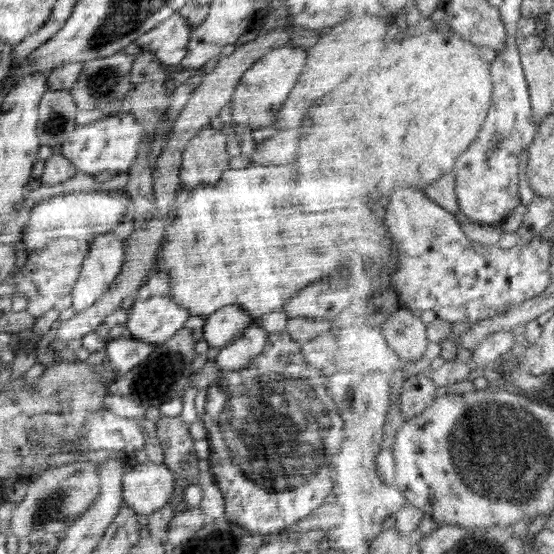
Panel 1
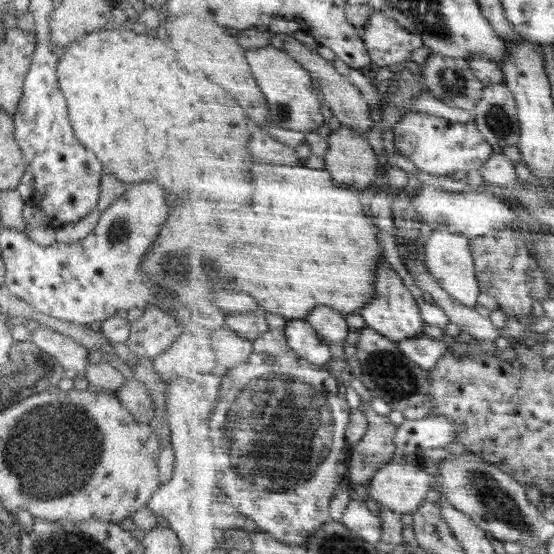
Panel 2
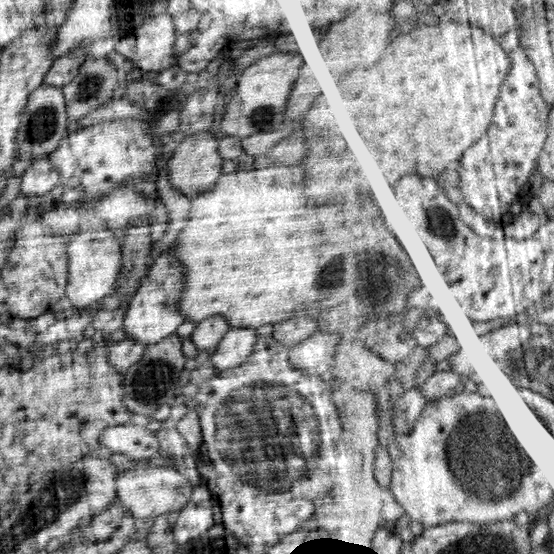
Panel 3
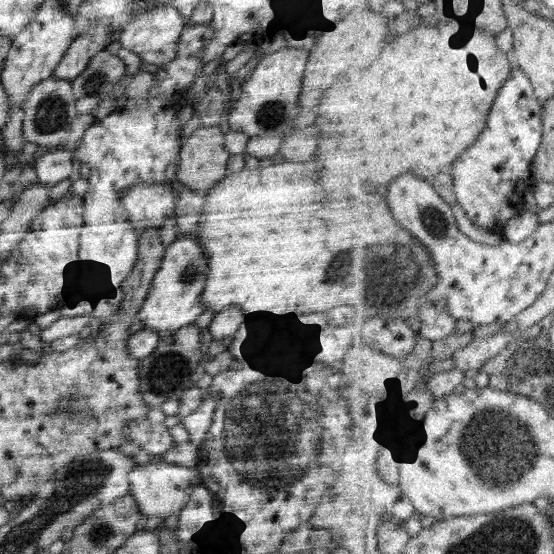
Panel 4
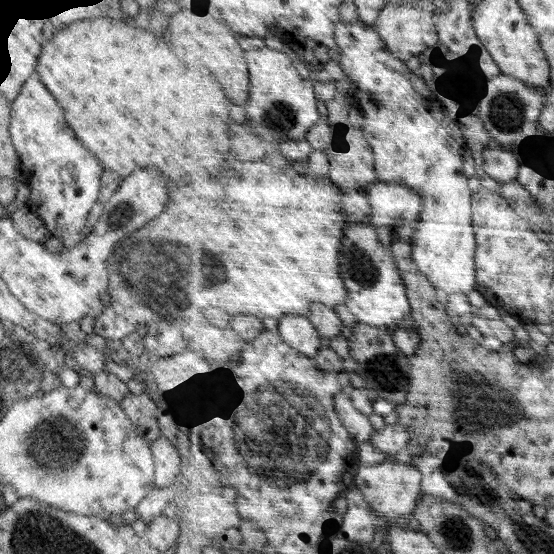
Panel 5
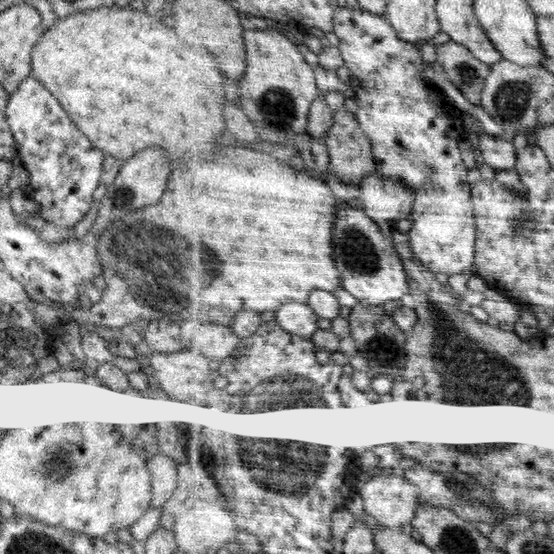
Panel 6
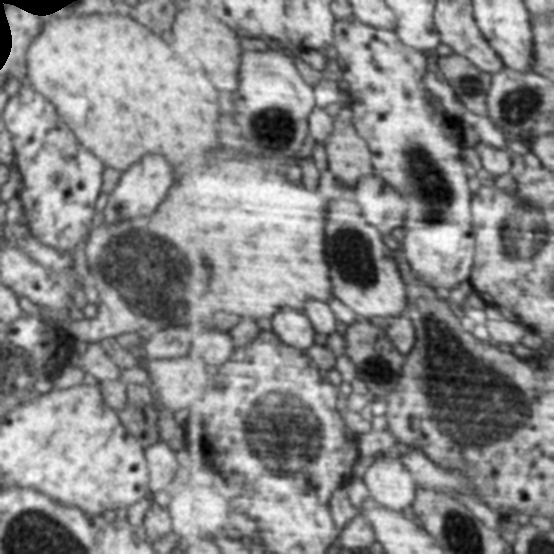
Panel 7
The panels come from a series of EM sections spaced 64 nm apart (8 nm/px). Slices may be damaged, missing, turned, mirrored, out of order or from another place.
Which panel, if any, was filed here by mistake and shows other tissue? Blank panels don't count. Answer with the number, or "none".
none

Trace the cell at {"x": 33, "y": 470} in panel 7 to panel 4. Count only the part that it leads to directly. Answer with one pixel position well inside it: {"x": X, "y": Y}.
{"x": 479, "y": 452}

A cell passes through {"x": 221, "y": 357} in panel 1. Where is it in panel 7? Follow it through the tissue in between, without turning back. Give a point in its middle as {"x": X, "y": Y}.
{"x": 295, "y": 327}

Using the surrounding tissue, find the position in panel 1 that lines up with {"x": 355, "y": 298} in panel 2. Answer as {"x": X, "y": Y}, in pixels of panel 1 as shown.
{"x": 198, "y": 298}

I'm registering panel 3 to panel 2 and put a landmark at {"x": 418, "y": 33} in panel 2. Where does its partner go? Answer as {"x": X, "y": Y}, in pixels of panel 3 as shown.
{"x": 125, "y": 39}

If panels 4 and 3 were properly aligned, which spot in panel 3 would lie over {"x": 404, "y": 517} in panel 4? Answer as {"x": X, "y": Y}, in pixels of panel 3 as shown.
{"x": 397, "y": 521}

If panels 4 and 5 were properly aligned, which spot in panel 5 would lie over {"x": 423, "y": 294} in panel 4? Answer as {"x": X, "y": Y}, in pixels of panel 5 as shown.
{"x": 130, "y": 294}

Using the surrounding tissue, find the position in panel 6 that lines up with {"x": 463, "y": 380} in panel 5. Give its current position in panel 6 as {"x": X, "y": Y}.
{"x": 464, "y": 358}

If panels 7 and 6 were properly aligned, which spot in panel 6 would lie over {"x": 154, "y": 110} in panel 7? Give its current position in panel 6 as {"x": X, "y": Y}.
{"x": 154, "y": 96}

